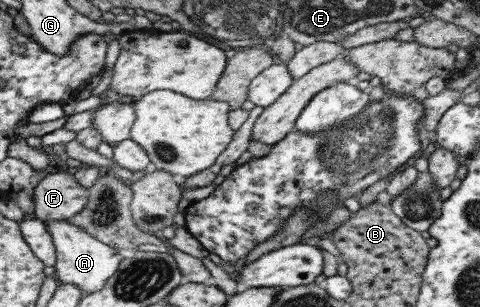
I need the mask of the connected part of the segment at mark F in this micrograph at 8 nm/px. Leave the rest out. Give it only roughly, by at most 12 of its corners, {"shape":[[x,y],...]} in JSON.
{"shape":[[71,174],[33,187],[35,219],[65,221],[85,207],[87,188]]}

